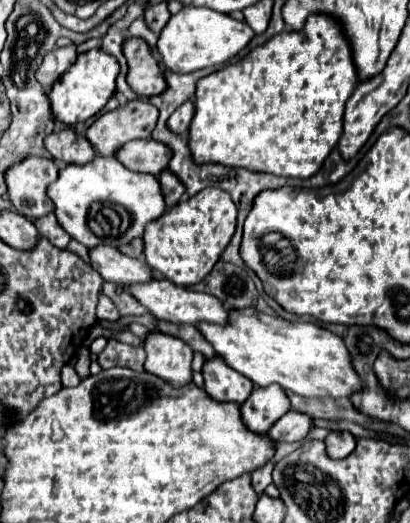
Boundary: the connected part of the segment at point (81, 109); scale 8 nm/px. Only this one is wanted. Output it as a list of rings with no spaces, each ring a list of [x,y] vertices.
[[[91,49],[87,53],[81,53],[77,61],[71,65],[71,69],[53,85],[53,91],[49,93],[53,117],[67,125],[75,125],[97,115],[115,93],[115,81],[117,81],[119,69],[121,67],[117,59],[101,49]]]

